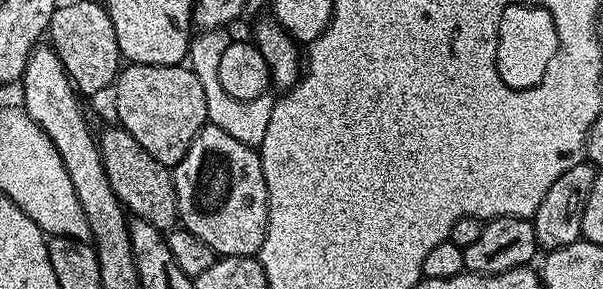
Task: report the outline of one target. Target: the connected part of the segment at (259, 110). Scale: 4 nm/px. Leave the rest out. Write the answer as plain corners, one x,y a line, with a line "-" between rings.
225,28
197,32
189,42
188,66
198,77
198,81
202,82
209,122
225,130
230,136
242,141
248,147
259,148
262,138
266,135
275,98
271,94
267,94
255,98
254,101
238,101
237,98
230,97
226,93
226,89
219,84
218,66
219,62
222,61
223,52
230,43

